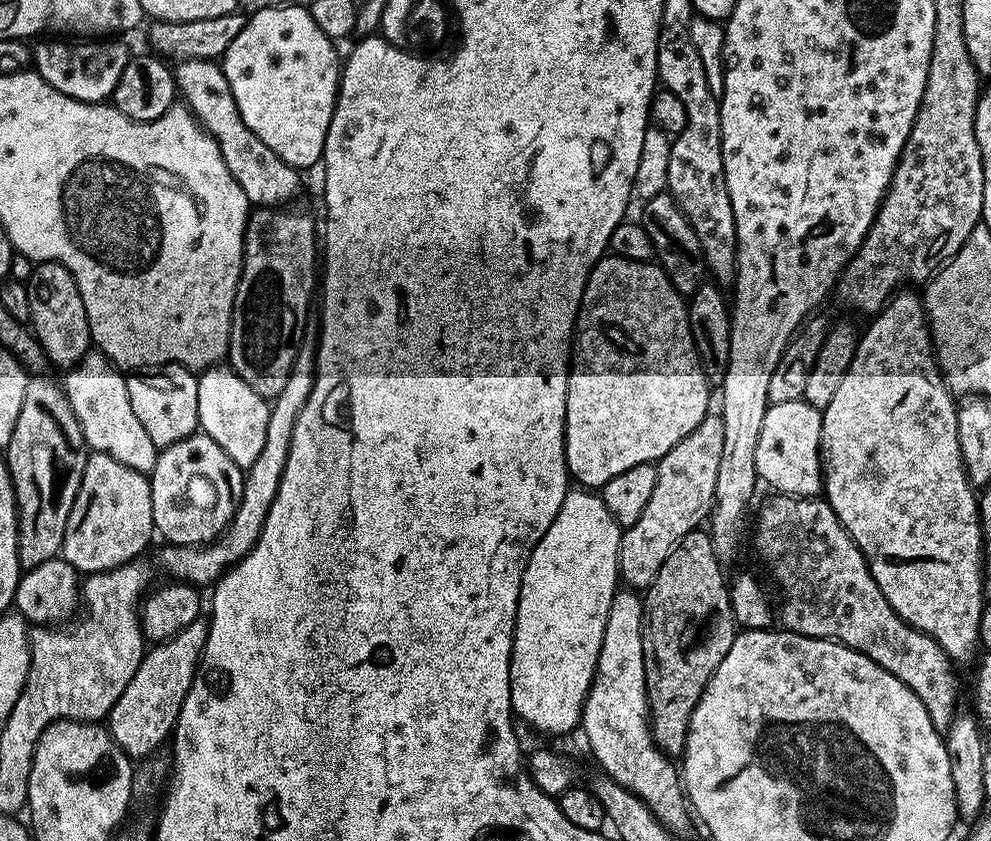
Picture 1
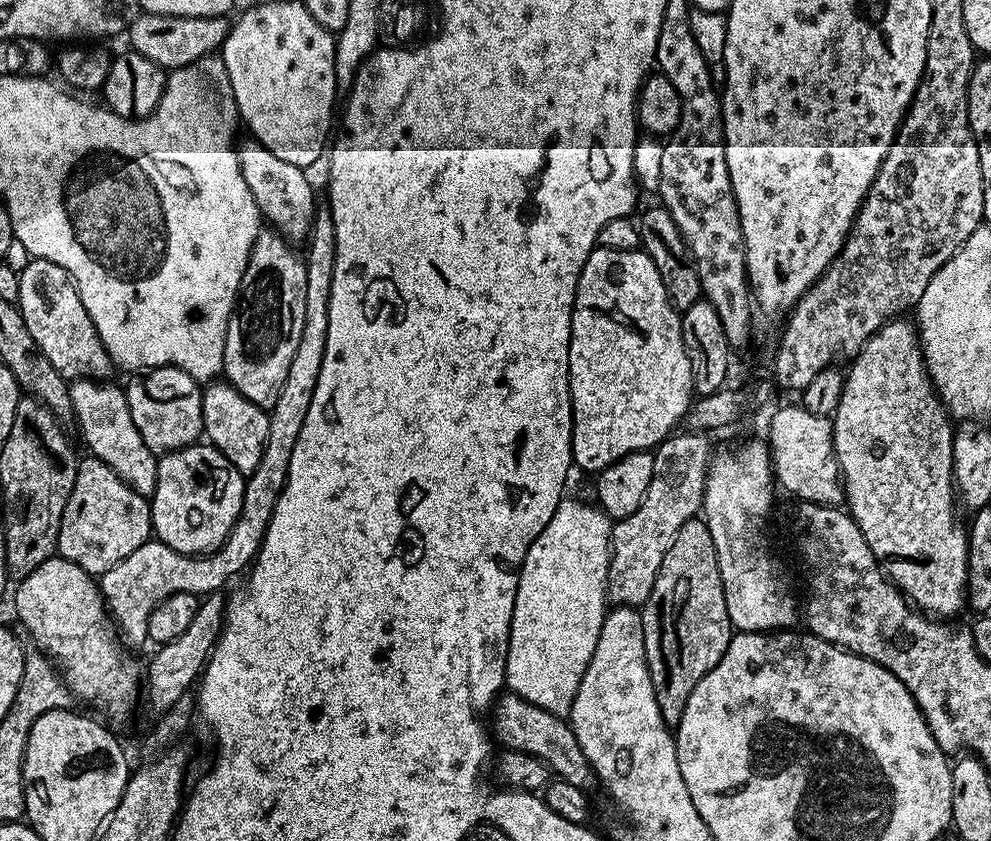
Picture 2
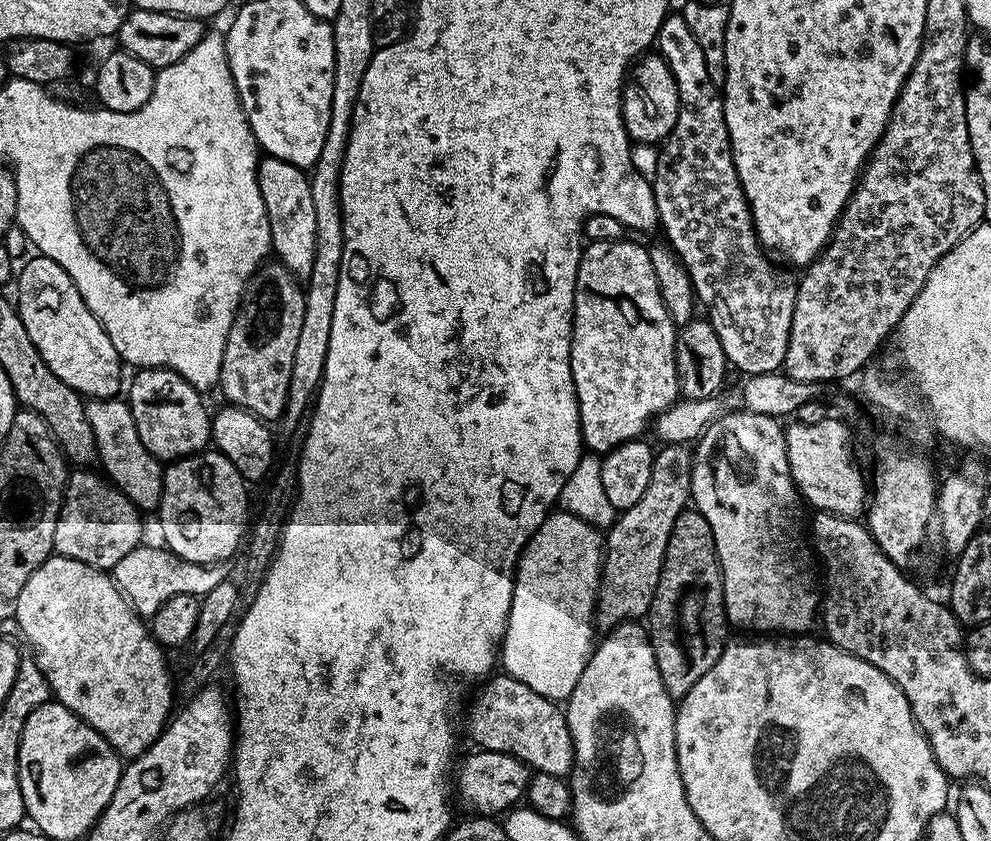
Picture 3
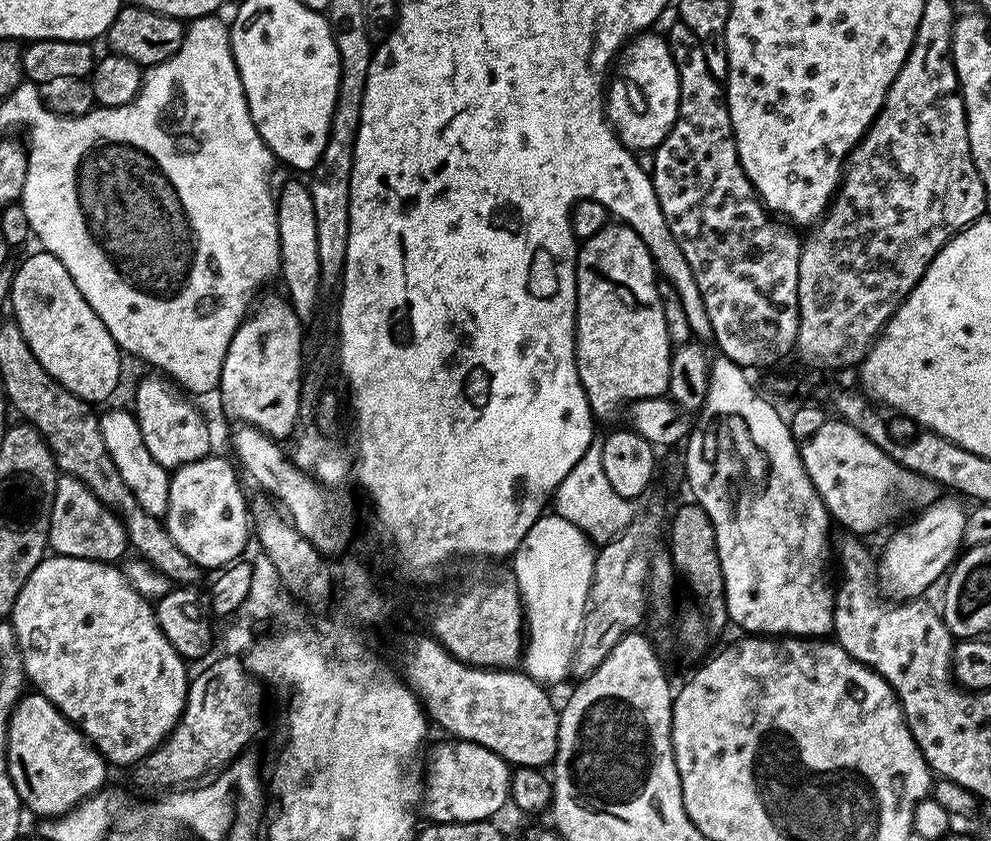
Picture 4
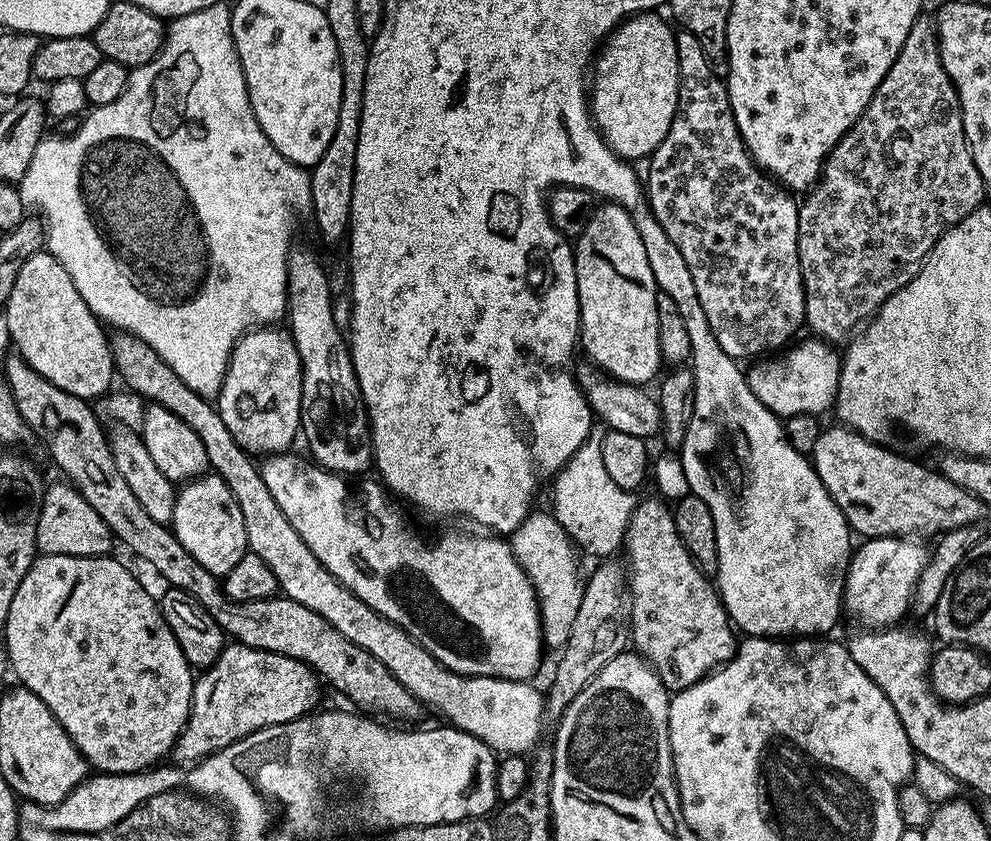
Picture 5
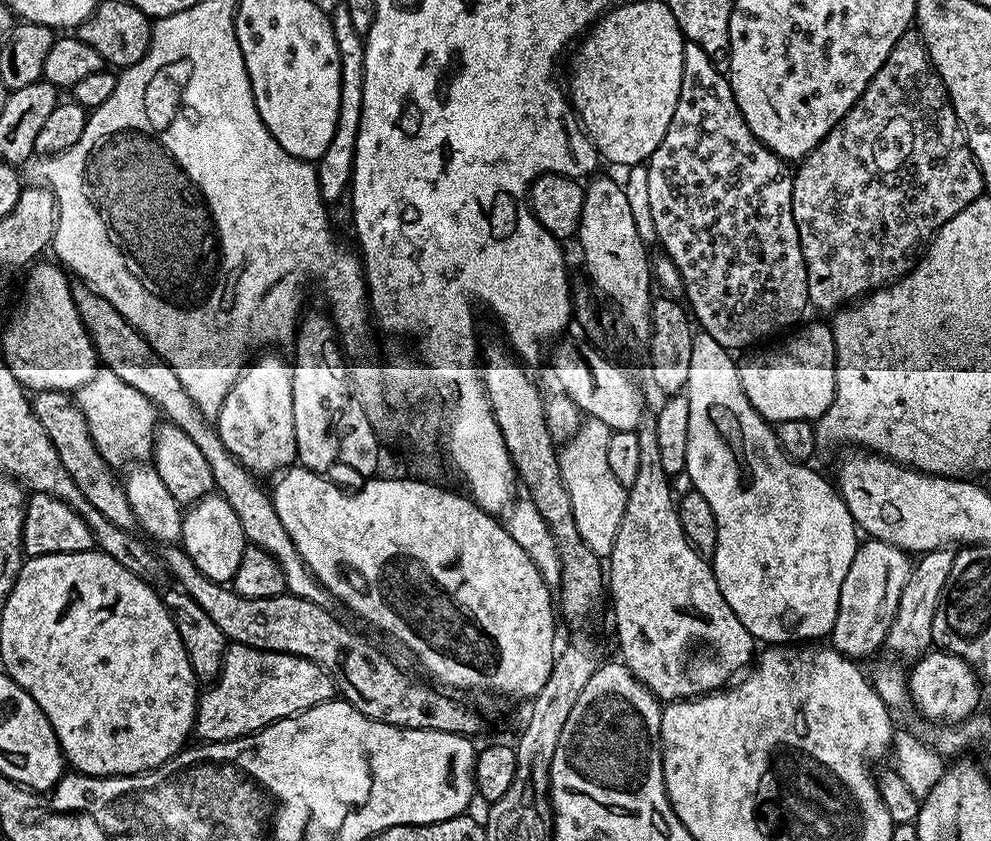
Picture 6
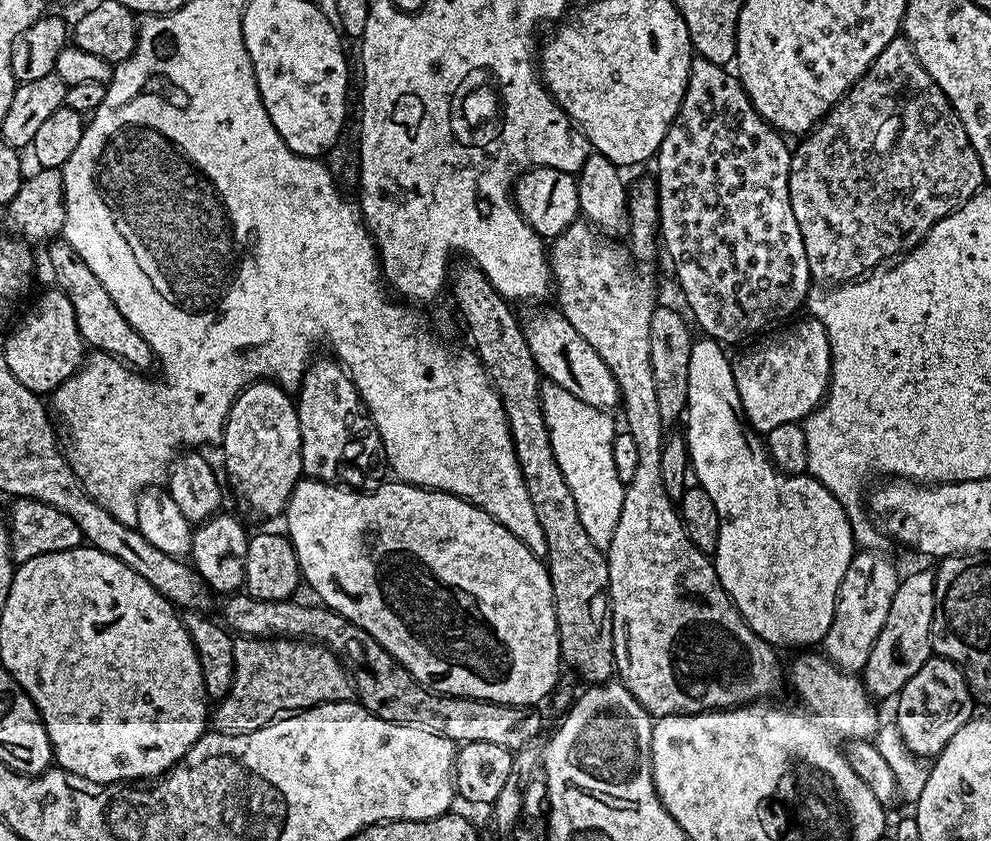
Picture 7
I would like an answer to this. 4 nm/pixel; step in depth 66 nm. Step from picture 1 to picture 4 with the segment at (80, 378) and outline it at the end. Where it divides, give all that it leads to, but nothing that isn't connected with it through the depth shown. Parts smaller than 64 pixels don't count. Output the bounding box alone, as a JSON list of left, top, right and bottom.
[99,408,170,517]

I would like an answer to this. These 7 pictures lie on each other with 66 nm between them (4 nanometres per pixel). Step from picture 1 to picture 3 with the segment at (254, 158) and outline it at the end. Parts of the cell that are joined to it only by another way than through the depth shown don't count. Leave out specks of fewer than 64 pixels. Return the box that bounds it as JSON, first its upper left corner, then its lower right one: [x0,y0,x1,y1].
[256,155,318,281]

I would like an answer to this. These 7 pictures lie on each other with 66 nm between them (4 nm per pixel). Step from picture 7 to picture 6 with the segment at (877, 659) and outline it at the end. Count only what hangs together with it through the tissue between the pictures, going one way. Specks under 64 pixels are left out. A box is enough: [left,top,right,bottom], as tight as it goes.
[887,546,957,662]

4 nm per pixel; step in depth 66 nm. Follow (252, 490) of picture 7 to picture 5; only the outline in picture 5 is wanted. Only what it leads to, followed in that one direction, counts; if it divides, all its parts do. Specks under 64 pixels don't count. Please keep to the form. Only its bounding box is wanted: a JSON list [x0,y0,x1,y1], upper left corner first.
[218,326,302,454]

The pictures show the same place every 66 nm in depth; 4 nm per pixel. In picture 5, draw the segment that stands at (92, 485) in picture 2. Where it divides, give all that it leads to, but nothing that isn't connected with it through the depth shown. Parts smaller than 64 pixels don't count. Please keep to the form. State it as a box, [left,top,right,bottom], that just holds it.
[36,482,114,556]

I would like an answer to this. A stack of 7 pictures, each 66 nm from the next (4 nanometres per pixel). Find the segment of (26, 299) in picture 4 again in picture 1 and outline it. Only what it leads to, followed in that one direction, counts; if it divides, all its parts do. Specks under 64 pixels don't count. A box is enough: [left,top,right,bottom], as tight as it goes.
[27,261,91,370]

